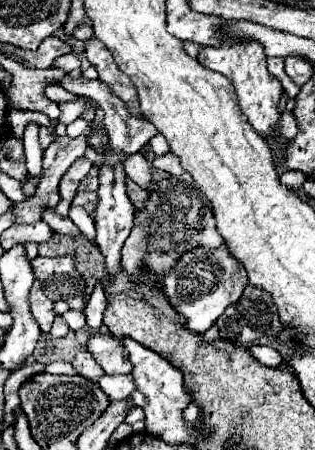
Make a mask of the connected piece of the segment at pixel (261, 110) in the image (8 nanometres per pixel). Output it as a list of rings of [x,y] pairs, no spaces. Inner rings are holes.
[[[241,40],[241,42],[221,44],[219,48],[203,46],[199,50],[197,60],[199,60],[201,66],[205,66],[209,70],[215,70],[215,72],[221,72],[221,74],[225,74],[227,78],[233,80],[237,96],[239,96],[241,110],[243,110],[243,114],[247,114],[249,122],[253,124],[253,128],[259,134],[279,138],[277,134],[273,134],[273,126],[275,126],[275,122],[281,116],[277,106],[279,106],[281,96],[283,96],[283,88],[281,88],[281,82],[273,74],[269,74],[269,70],[267,70],[265,52],[263,52],[261,42],[257,42],[257,40],[251,40],[251,42],[249,40]]]

